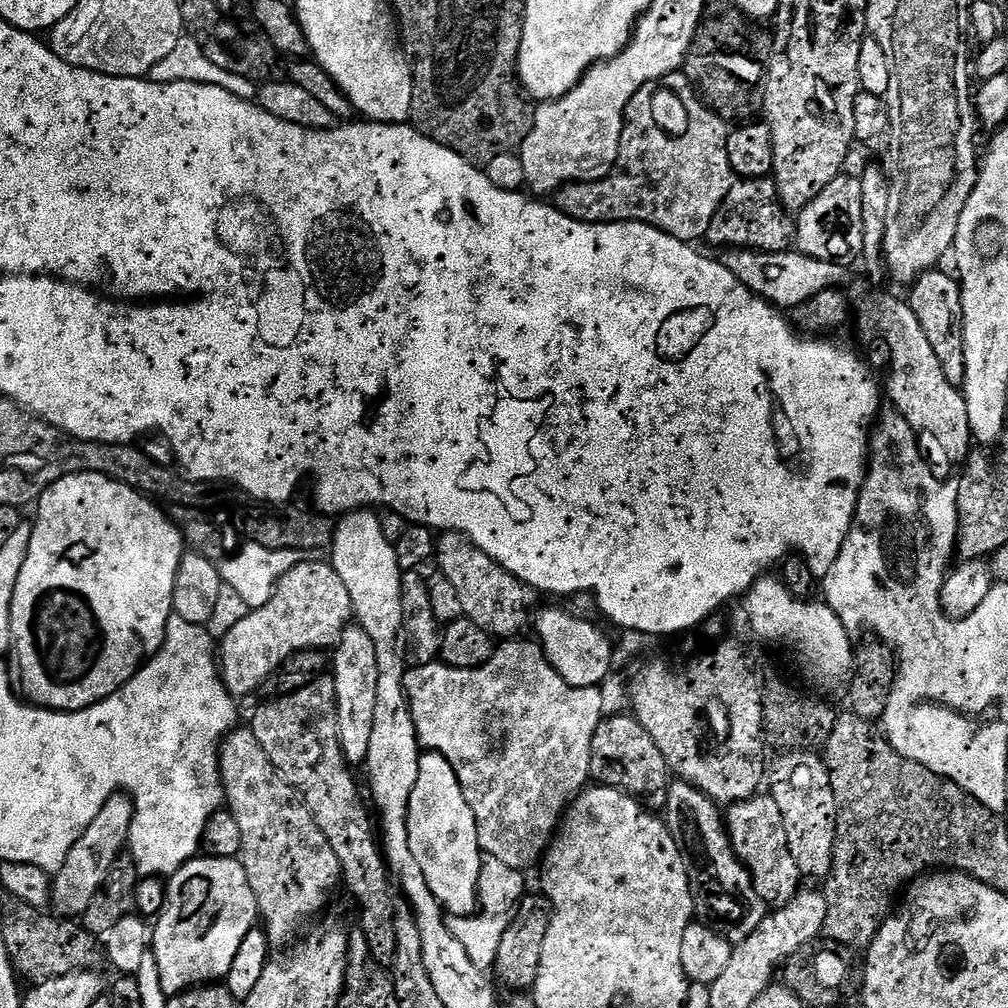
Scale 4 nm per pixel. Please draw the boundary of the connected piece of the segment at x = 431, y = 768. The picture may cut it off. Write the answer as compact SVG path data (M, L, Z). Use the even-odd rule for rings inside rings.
M425 751L418 766L418 782L414 782L414 790L410 794L408 807L408 837L410 838L410 854L418 858L418 866L422 866L422 874L426 878L426 886L434 894L449 917L470 916L477 911L478 893L476 887L480 881L482 853L480 851L480 835L474 818L474 810L466 802L462 794L462 786L446 758L437 752Z

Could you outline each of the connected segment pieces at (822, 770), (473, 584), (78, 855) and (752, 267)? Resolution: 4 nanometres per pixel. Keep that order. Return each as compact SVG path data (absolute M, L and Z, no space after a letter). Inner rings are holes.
M788 750L780 754L773 768L771 765L770 784L771 780L770 794L778 802L778 810L782 810L786 842L801 877L827 878L832 872L838 815L827 763L812 750Z
M445 531L435 541L434 564L437 564L439 575L445 576L458 590L458 602L462 602L463 619L482 626L486 634L503 642L519 637L524 627L529 627L528 596L525 585L514 574L506 571L501 564L495 564L487 554L461 532Z
M124 794L111 796L106 806L98 810L98 818L94 818L94 822L86 826L86 834L82 834L82 838L74 842L74 846L68 851L66 862L56 871L52 880L51 907L57 908L61 917L83 917L86 906L90 906L90 902L101 895L108 873L125 851L133 818L134 805L131 799Z
M728 248L722 256L722 262L738 282L748 291L767 300L774 308L791 310L802 306L814 294L826 290L830 286L828 272L830 266L821 260L805 256L799 250L786 252L753 252L751 248Z

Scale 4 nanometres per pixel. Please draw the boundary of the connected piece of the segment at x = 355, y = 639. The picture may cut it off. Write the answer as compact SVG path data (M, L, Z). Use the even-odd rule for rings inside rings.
M349 626L344 629L342 638L334 649L334 659L330 668L336 682L336 709L338 710L338 730L340 731L340 745L344 751L347 763L363 765L368 759L370 750L370 734L374 734L374 706L378 702L378 658L374 654L374 642L370 642L370 634L359 626Z

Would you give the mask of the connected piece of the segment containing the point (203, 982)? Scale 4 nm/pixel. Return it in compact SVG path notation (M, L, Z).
M193 858L170 877L166 887L168 893L164 908L154 920L150 955L156 959L162 990L171 998L190 988L208 986L227 978L234 957L238 954L238 946L242 946L242 938L246 938L246 934L250 934L250 930L257 927L258 913L254 890L250 890L246 870L236 858Z

